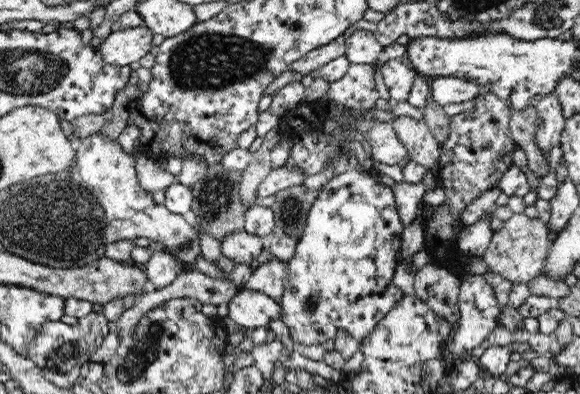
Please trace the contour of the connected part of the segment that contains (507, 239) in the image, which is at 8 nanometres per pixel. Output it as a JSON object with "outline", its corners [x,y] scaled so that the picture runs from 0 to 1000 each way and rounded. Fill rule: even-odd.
{"outline":[[[888,541],[860,589],[850,591],[843,629],[829,652],[840,670],[843,688],[866,695],[883,718],[907,721],[938,690],[950,622],[952,599],[943,571],[936,569],[929,553],[916,561],[905,541]]]}

